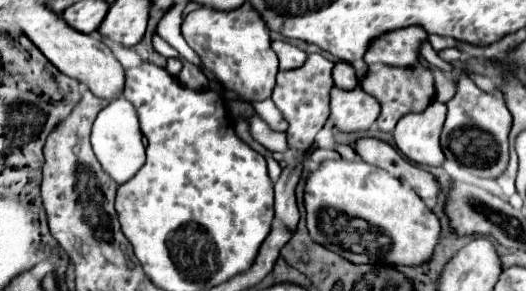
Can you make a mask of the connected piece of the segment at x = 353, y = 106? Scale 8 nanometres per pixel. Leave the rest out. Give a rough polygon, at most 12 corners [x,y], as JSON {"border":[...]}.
{"border":[[360,87],[330,91],[330,123],[344,133],[368,131],[380,103]]}

